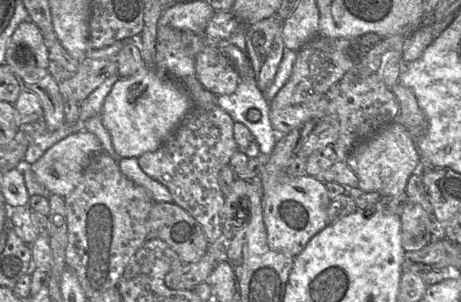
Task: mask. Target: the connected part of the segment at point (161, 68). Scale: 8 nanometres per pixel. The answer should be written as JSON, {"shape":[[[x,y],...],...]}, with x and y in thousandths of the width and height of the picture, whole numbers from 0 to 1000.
{"shape":[[[341,142],[338,202],[319,219],[382,268],[410,311],[421,351],[347,490],[299,520],[299,543],[321,583],[369,632],[380,675],[434,738],[451,805],[460,808],[482,778],[479,699],[488,649],[473,606],[475,566],[518,497],[508,460],[508,401],[473,351],[471,318],[432,268],[423,192],[375,185],[358,149]]]}

